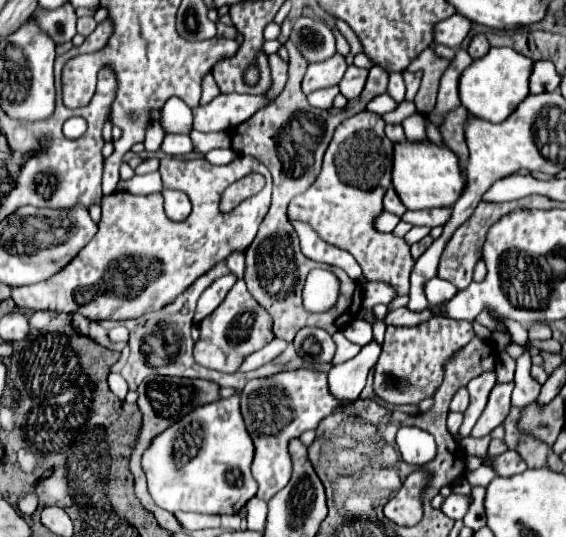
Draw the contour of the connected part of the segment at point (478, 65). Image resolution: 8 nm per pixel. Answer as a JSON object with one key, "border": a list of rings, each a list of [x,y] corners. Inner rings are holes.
{"border":[[[491,47],[487,55],[473,61],[459,77],[461,105],[471,113],[491,123],[501,123],[517,109],[521,99],[529,95],[529,71],[533,61],[513,51],[511,47]],[[463,91],[463,93],[461,93]]]}

